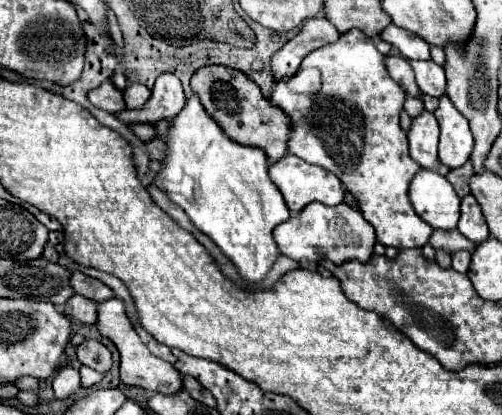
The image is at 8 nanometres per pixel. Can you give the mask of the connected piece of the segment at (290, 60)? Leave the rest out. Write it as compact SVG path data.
M312 17L306 19L300 33L290 39L274 57L272 57L272 69L274 69L274 79L282 77L292 77L302 59L312 53L318 47L324 47L328 43L334 43L340 39L338 29L326 19L326 17Z

